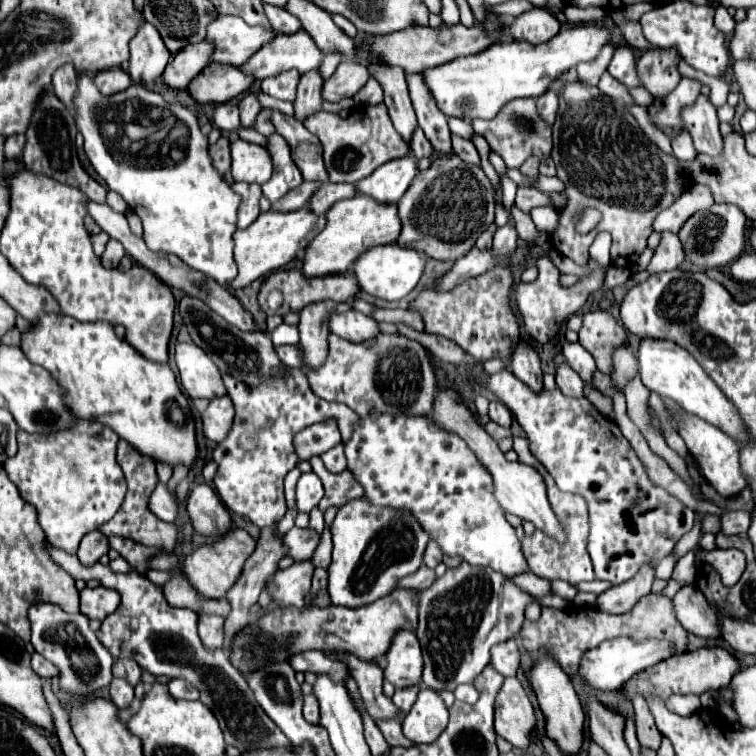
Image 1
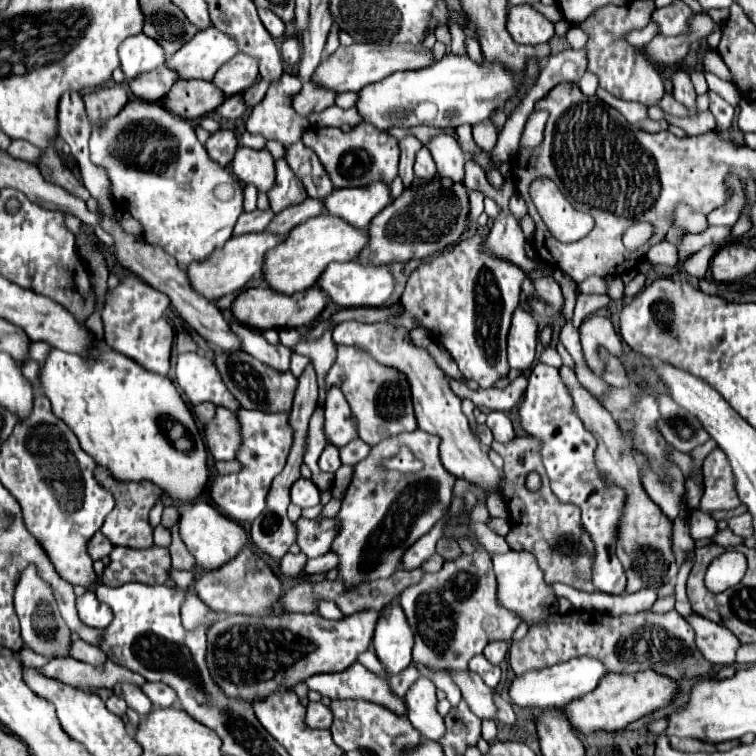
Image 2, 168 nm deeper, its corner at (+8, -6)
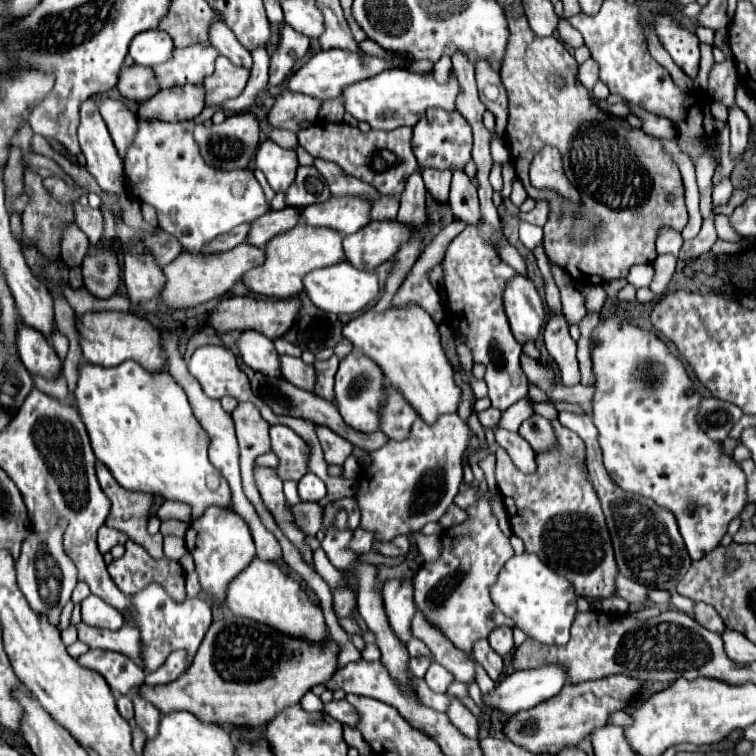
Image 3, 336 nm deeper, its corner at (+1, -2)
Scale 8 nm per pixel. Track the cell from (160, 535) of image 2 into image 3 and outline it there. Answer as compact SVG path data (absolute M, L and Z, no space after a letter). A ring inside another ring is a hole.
M167 536L165 538L165 556L167 558L179 560L185 552L187 552L187 548L185 548L183 538L177 538L177 536Z

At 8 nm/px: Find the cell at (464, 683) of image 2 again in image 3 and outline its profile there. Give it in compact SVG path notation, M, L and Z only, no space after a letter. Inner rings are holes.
M419 612L415 614L411 632L413 632L415 638L423 640L429 646L429 650L435 656L435 662L445 666L457 682L463 682L463 684L475 682L475 662L473 662L473 658L463 654L463 650L451 646L451 642L447 642L443 638L443 634L439 634L439 630L431 630L431 626L427 626L427 620L423 618L423 614L419 614Z

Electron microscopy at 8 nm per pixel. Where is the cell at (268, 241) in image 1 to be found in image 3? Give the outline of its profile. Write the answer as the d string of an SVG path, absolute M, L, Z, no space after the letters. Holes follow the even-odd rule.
M247 242L227 250L227 252L215 252L215 254L207 254L207 256L197 256L191 252L181 252L179 258L175 258L175 262L171 262L167 266L167 270L163 272L167 282L163 288L163 300L167 306L171 308L193 308L199 306L203 302L209 302L213 298L225 296L233 284L251 268L261 266L265 262L265 250L251 246Z

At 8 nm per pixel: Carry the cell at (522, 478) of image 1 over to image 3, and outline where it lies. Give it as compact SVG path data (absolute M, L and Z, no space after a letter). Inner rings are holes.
M419 306L391 308L381 314L363 312L343 326L343 336L383 370L385 378L407 398L427 424L435 424L439 416L459 410L463 392L453 380L453 368L439 344L435 322L425 310L419 310Z

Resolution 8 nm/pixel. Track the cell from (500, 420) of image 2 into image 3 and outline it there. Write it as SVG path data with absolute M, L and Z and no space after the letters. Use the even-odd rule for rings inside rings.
M505 428L495 430L495 440L499 446L503 446L511 460L515 462L515 466L523 472L531 472L535 470L535 452L533 448L525 442L525 438L519 436L519 432L509 432Z

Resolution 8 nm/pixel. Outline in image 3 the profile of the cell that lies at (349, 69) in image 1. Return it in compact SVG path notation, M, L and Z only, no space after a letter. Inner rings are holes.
M283 90L283 94L275 100L271 112L267 114L269 124L277 128L289 128L293 132L299 130L301 120L317 120L317 112L321 108L321 100L297 94L291 90Z

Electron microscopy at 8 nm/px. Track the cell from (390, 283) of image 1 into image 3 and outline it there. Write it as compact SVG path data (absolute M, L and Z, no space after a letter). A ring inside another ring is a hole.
M343 260L339 264L333 264L333 266L327 266L327 268L317 268L317 270L309 272L307 278L303 280L303 284L305 284L305 290L307 290L309 298L311 298L311 302L317 308L333 312L333 314L361 312L369 302L373 302L381 294L377 274L369 272L369 270L357 270L347 260Z

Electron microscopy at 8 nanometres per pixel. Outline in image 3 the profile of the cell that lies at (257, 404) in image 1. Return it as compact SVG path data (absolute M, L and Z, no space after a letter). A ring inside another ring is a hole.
M273 424L269 428L269 436L271 436L271 452L279 458L279 466L275 470L277 476L281 480L297 482L307 472L309 458L307 442L283 424Z

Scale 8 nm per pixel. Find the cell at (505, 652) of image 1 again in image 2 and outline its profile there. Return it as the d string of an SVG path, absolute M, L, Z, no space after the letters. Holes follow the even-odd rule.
M488 642L488 646L484 648L484 656L492 662L492 664L500 664L508 654L508 644L506 642Z

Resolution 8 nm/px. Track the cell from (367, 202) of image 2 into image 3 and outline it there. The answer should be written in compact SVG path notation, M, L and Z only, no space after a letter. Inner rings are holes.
M331 196L327 202L303 208L303 220L311 226L327 226L341 236L349 236L371 222L371 208L365 196Z

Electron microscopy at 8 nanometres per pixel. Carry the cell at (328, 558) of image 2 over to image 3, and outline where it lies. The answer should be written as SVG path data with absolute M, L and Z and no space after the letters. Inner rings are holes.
M355 530L353 532L353 540L349 542L349 550L355 552L355 554L363 554L363 552L371 552L371 546L373 546L373 538L371 534L363 534L363 530Z

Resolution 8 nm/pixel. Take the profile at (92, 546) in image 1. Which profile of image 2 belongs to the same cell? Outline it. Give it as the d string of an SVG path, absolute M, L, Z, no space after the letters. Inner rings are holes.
M98 532L96 536L92 536L90 544L88 544L88 552L92 556L92 560L100 560L100 558L106 558L110 552L112 552L112 542L108 542L108 538L104 538L102 532Z

